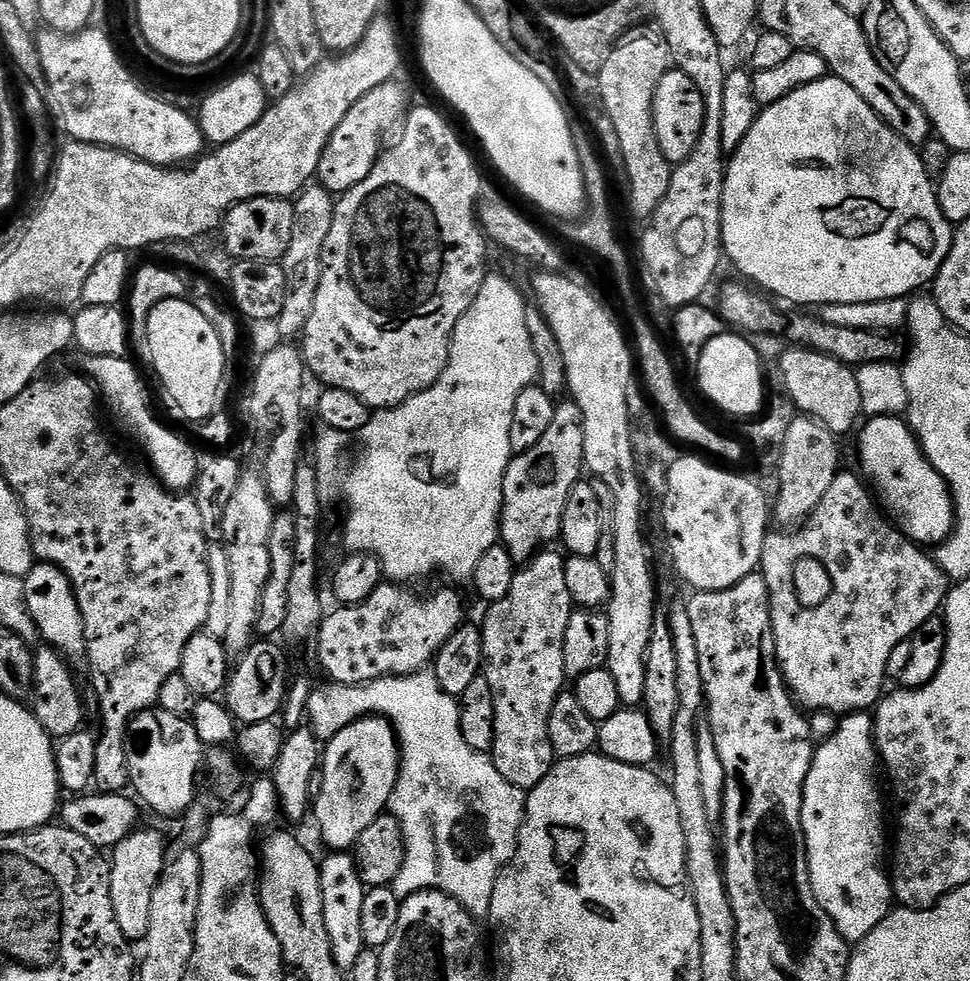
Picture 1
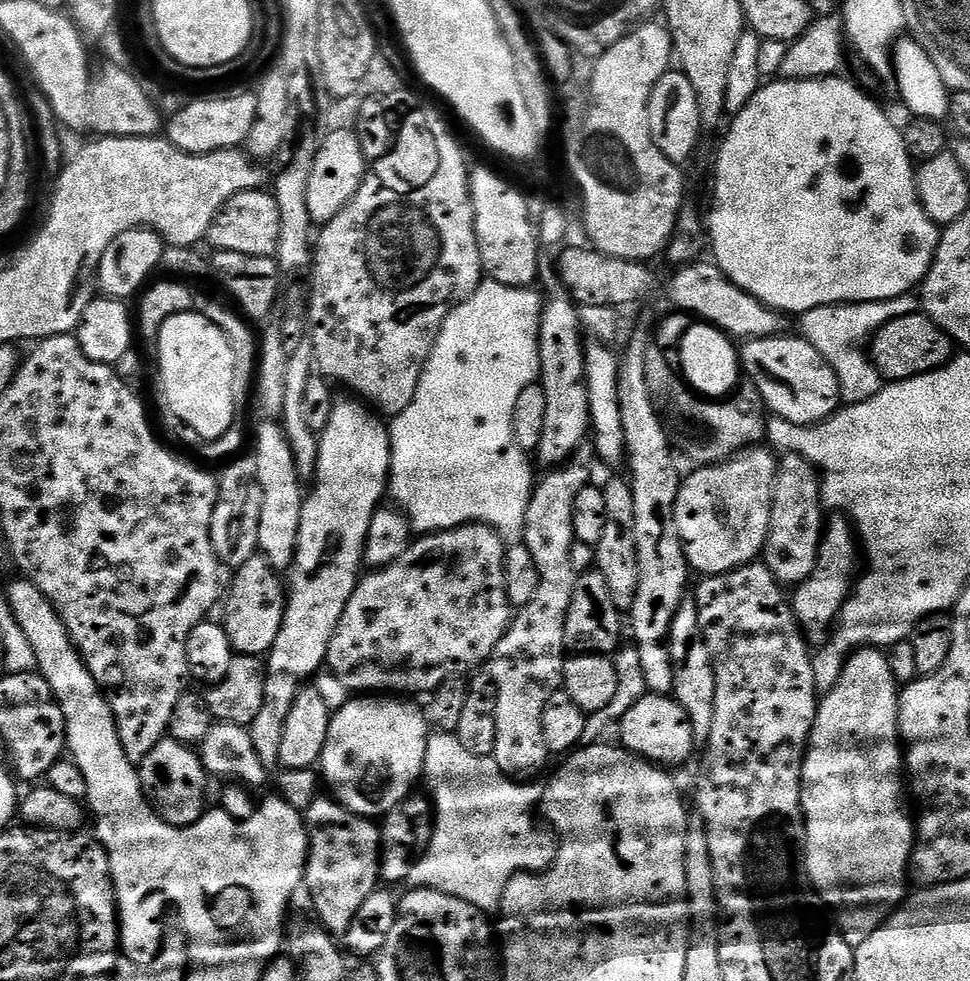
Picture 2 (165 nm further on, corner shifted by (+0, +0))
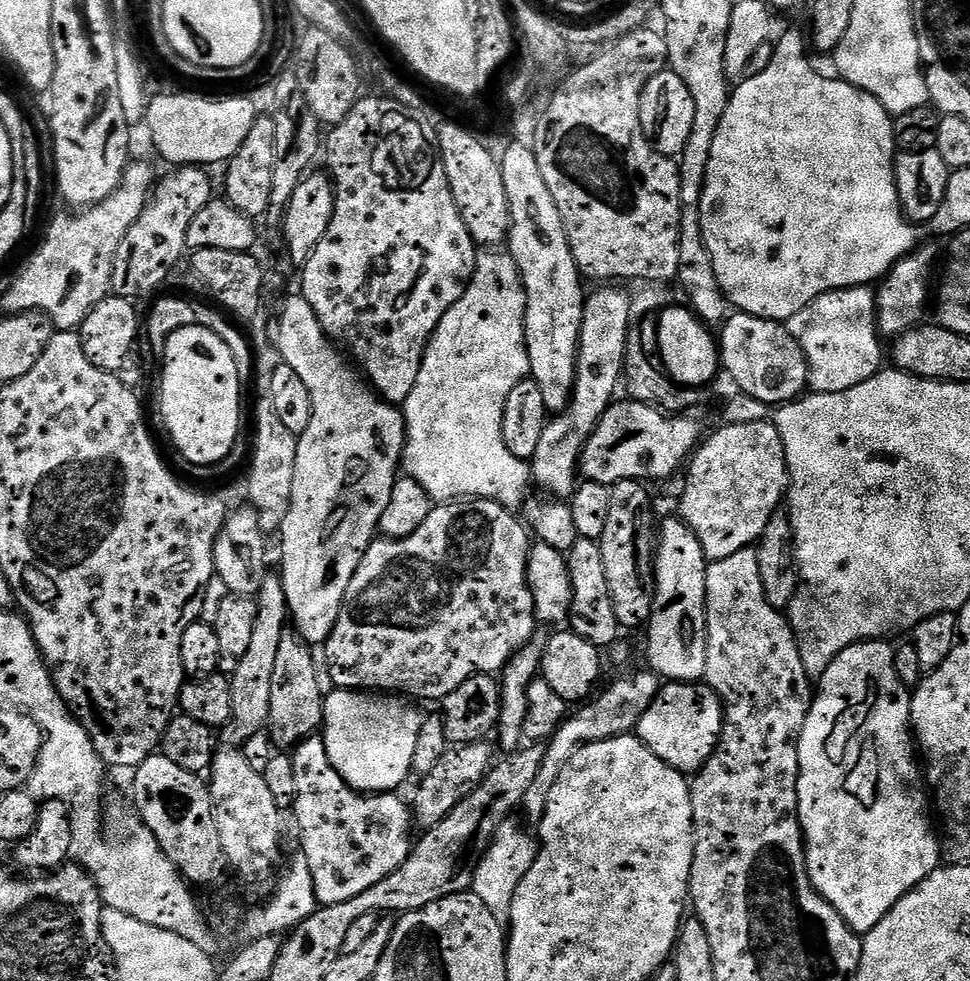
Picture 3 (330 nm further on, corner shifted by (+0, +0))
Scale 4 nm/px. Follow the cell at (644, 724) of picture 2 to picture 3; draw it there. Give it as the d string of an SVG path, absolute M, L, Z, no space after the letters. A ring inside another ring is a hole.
M668 682L650 702L650 710L642 714L635 730L635 737L641 740L666 766L676 768L685 774L700 771L714 754L720 741L724 725L724 710L720 696L707 683L678 684Z

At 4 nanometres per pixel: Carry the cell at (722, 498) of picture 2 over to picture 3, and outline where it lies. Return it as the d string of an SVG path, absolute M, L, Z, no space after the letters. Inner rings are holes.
M767 419L745 424L725 423L697 447L687 465L688 481L680 496L678 515L698 534L709 561L730 558L760 539L772 515L785 503L788 467L782 438Z

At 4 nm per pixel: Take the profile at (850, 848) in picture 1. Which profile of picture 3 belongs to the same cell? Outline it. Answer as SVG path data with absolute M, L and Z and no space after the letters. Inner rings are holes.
M884 638L863 640L860 644L852 644L836 655L834 662L830 662L830 666L824 671L823 676L819 677L812 709L808 712L806 726L802 726L802 734L798 742L798 762L800 763L798 814L800 815L800 829L804 832L808 876L819 896L826 902L830 902L834 906L834 910L838 910L838 914L842 914L844 921L857 934L866 934L870 930L874 930L874 926L878 926L878 922L882 922L882 918L886 918L886 914L890 914L890 910L905 894L918 887L930 873L935 872L942 864L942 840L934 827L933 817L932 820L928 817L930 796L926 791L925 781L922 779L921 761L914 755L912 692L902 682L902 678L898 678L898 670L894 670L896 648L888 643L889 641Z

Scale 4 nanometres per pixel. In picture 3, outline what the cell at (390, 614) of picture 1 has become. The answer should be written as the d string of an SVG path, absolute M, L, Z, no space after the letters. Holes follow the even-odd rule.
M469 498L466 500L458 500L455 502L440 502L433 507L432 513L426 518L426 522L422 522L422 526L418 526L418 530L414 530L414 534L410 534L401 540L390 540L387 538L377 538L373 540L372 545L366 550L366 554L362 558L362 562L358 566L358 570L354 570L354 578L350 578L350 590L346 590L346 598L344 605L340 611L338 622L334 626L334 630L330 634L330 638L324 641L322 651L324 656L328 659L328 668L326 668L326 675L332 679L333 685L340 690L375 690L380 694L399 694L404 698L411 698L416 700L436 700L442 702L454 690L458 690L458 686L462 686L462 682L466 682L466 678L471 676L479 676L481 674L500 674L503 673L504 668L510 662L510 658L522 646L526 646L532 637L537 635L538 625L536 623L536 615L534 614L534 594L528 585L528 550L530 547L530 539L528 540L528 532L520 525L520 520L515 511L503 508L498 502L493 500L477 500Z

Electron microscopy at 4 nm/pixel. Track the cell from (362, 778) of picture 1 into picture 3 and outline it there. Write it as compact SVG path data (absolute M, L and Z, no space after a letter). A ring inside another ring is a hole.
M333 690L324 698L322 735L328 761L342 774L342 778L357 792L392 794L412 772L414 746L424 716L407 699L396 694L373 694L368 690Z

